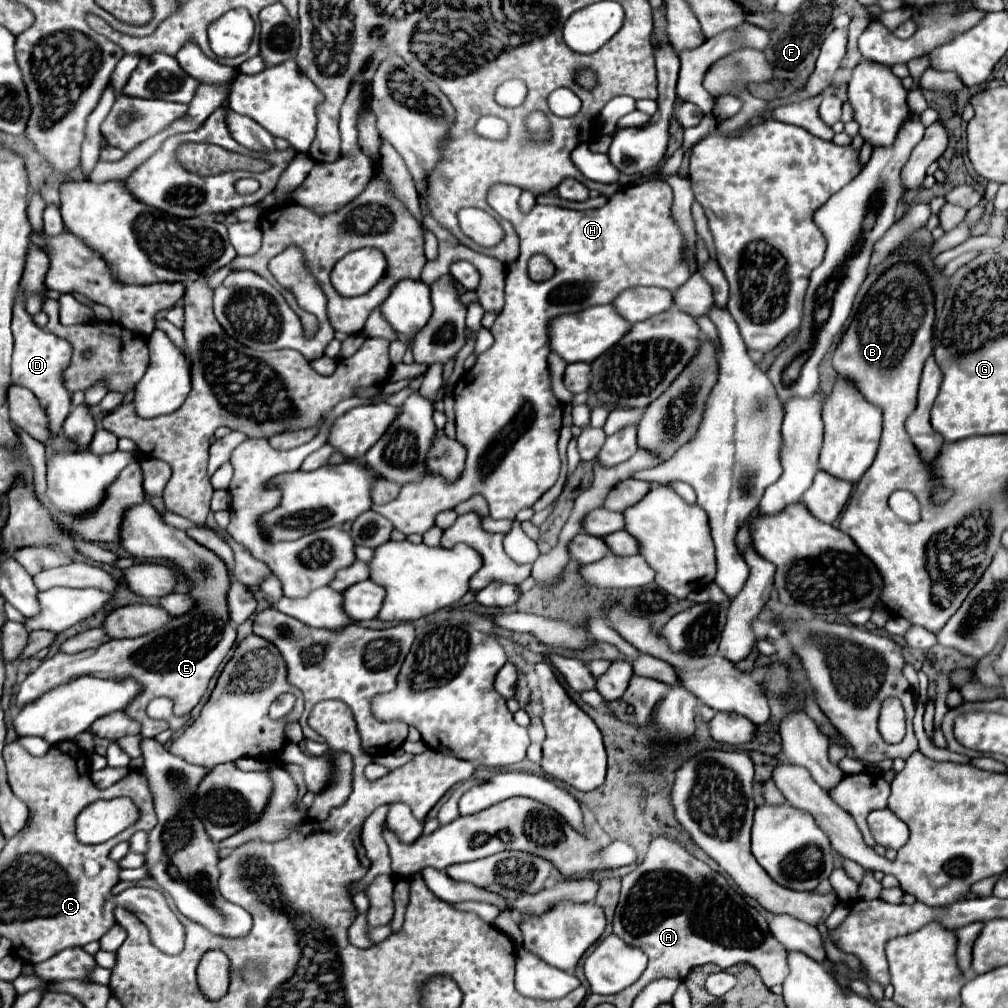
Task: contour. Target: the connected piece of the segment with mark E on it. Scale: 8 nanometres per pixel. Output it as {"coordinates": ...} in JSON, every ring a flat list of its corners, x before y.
{"coordinates":[[137,504,137,506,129,506,125,510,125,518,121,522,121,546,127,550,127,552,163,552,163,554,133,554,135,558,139,560,153,560,153,558,167,558,167,560,173,560,177,562,183,570,185,570,185,576,193,582,193,588,191,588,191,596,197,600,197,608,191,610,189,614,183,614,183,616,177,616,173,618,173,622,169,622,169,626,163,626,161,630,155,630,153,634,145,634,145,636,139,636,139,638,133,638,133,640,111,640,99,648,93,648,93,650,85,650,85,652,77,652,77,654,65,654,65,652,57,652,53,658,47,658,43,660,43,664,33,672,29,674,21,684,19,684,19,692,17,692,17,698,15,698,15,706,17,708,23,708,27,704,31,704,33,700,37,700,39,696,43,696,45,692,61,686,61,684,67,684,79,676,97,676,97,678,119,678,119,676,133,676,137,678,143,686,145,686,145,694,141,694,141,698,137,698,137,702,133,702,133,706,129,706,129,710,125,710,131,718,137,718,137,722,141,722,143,730,141,730,141,736,145,738,155,738,159,732,167,730,167,722,161,720,153,720,147,716,145,708,147,704,153,700,153,698,159,698,159,696,165,696,165,698,171,698,173,700,173,714,175,716,185,716,191,712,191,708,201,700,201,696,205,694,207,690,207,684,209,680,213,678,213,674,217,672,221,660,227,656,227,652,233,648,235,644,235,638,237,638,237,632,235,628,231,626,231,620,229,620,229,614,227,614,227,590,229,590,229,574,227,574,227,566,223,564,223,560,219,560,211,550,207,550,205,546,197,544,193,538,189,538,183,530,179,528,173,528,169,524,165,524,161,520,161,514,151,506,151,504]]}

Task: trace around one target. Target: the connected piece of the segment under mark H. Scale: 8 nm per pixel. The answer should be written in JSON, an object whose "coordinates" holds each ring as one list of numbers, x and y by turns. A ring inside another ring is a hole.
{"coordinates":[[643,182,639,186,629,186,625,190,619,190,615,196,609,198,609,202,603,206,603,208,597,208,597,210,567,210,567,208,559,208,559,206,541,206,541,204,535,204,533,210,529,212,521,212,519,210,519,196,521,196,521,190,517,186,511,186,511,184,501,184,501,186,493,186,493,190,489,190,489,206,493,208,501,218,505,220,511,220,519,238,521,238,521,254,519,258,507,266,505,270,505,308,503,312,497,316,493,328,491,328,491,334,495,336,495,344,477,356,477,362,475,366,463,374,463,378,457,382,455,390,453,390,453,396,455,396,455,416,457,416,457,440,465,446,467,450,467,464,465,464,465,470,461,472,461,478,457,478,455,482,445,482,445,478,441,474,427,474,421,482,413,482,413,484,405,484,399,492,399,496,395,500,391,500,389,504,383,504,383,506,377,506,373,504,373,510,377,510,381,516,389,518,391,524,401,530,403,534,423,534,427,532,431,526,435,526,435,516,437,512,441,510,451,510,455,508,459,502,465,502,469,500,473,494,483,494,485,500,489,502,489,512,491,512,491,518,509,518,513,520,517,516,519,510,523,508,531,508,537,498,541,498,541,494,545,490,549,490,549,486,555,484,557,476,559,476,559,454,557,454,557,440,559,440,559,430,561,430,561,412,563,412,563,404,555,398,553,390,551,390,551,374,549,374,549,368,547,368,547,356,551,352,549,348,549,324,553,318,561,316,561,314,571,314,571,312,579,312,579,310,585,310,589,306,597,306,597,304,611,304,623,290,627,288,635,288,635,286,659,286,659,288,667,288,667,290,677,290,683,282,689,280,689,266,687,266,687,248,685,248,685,240,683,240,683,234,677,226,677,222,673,220,671,216,671,204,673,204,673,192,671,192,671,186,667,182],[533,254,545,254,553,264,555,264,555,274,549,278,549,280,543,280,543,282,533,282,529,276,527,276,527,260,533,256]]}

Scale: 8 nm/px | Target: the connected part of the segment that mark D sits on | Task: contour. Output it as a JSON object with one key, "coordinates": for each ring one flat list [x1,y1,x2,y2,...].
{"coordinates":[[19,292,13,306,13,338,15,338,15,350,13,350,13,384,29,388,45,406,45,412,49,414,49,430,51,434,57,434,65,422,65,418,71,412,71,392,65,390,63,384,63,370,71,362,71,348,65,340,57,338,55,334,47,332,45,328,39,328,33,322,33,316,25,310,25,298]]}

